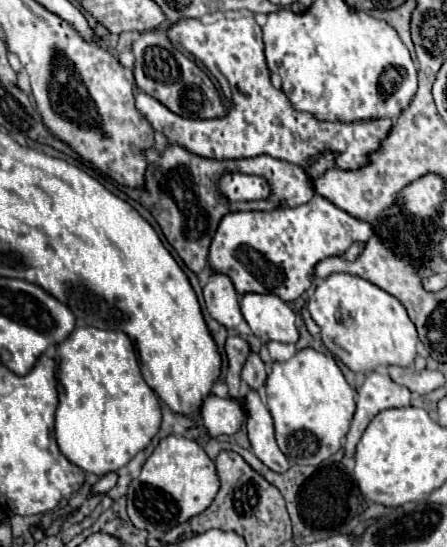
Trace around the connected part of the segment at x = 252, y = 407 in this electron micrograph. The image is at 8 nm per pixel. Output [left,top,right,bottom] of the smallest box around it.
[243,389,289,473]

